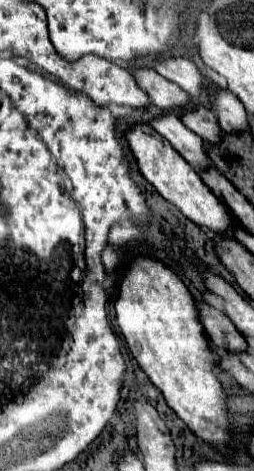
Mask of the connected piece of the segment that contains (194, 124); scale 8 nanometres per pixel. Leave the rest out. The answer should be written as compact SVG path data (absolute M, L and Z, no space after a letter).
M195 105L191 113L183 113L181 121L209 145L219 145L223 139L223 129L219 127L217 117L211 117L211 109L207 107Z

